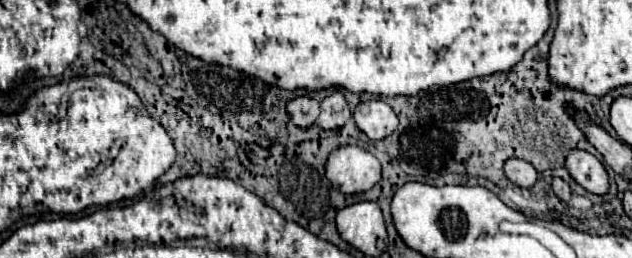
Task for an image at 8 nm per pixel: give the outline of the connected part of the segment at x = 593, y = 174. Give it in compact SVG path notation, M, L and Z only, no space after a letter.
M573 149L565 159L565 167L571 173L571 177L589 193L607 193L609 177L603 163L595 155L581 149Z

